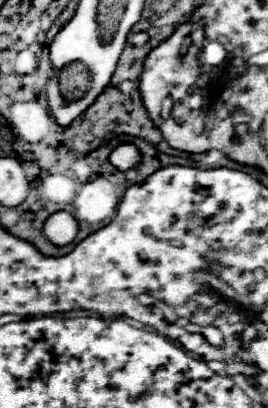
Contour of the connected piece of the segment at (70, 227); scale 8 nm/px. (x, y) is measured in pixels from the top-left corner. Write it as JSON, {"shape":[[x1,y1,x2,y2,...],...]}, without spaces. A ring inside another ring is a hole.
{"shape":[[55,212,43,226,45,238,55,246,67,246,77,236,77,220,69,212]]}

